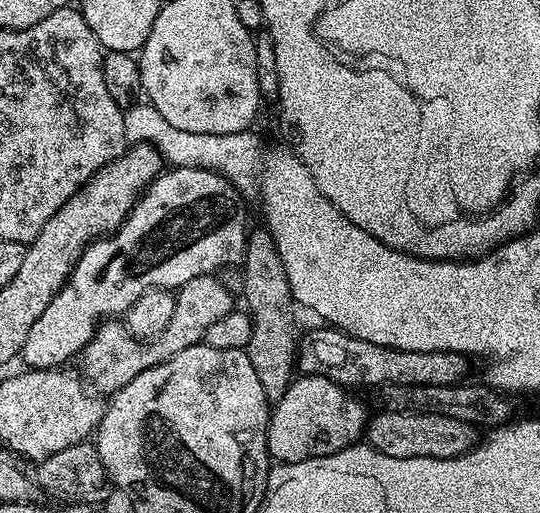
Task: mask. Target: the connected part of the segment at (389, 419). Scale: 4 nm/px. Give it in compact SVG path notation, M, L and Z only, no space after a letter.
M383 412L369 420L366 441L375 452L390 455L393 461L419 457L457 457L469 453L478 444L477 426L470 421L433 413Z

